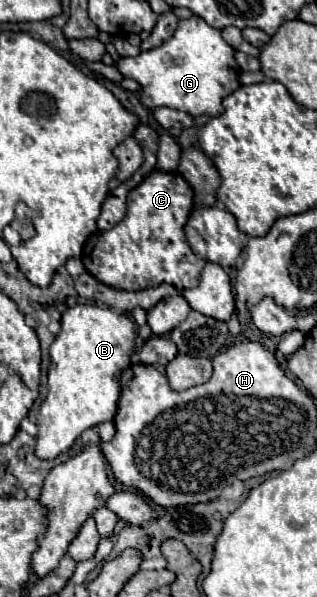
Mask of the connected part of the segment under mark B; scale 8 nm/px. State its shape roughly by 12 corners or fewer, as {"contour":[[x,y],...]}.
{"contour":[[76,304],[50,346],[36,456],[112,420],[136,325]]}

